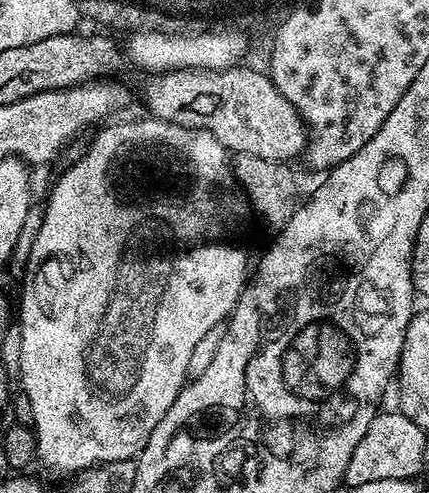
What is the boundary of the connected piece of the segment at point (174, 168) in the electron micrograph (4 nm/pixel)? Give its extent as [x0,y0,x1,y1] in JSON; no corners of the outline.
[21,118,250,477]

